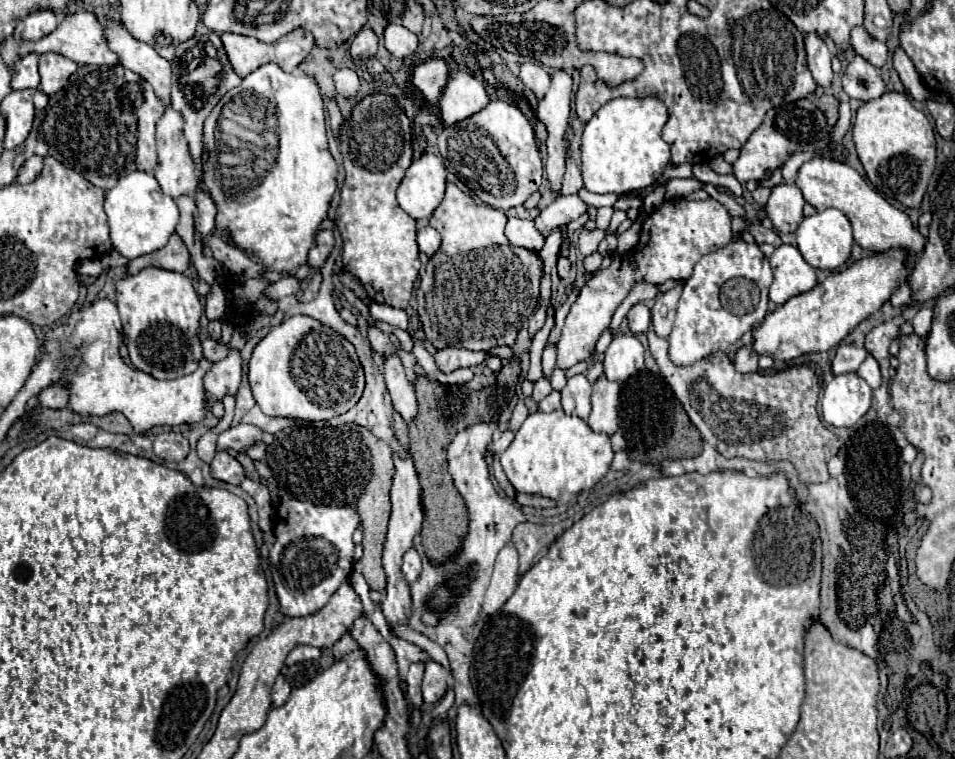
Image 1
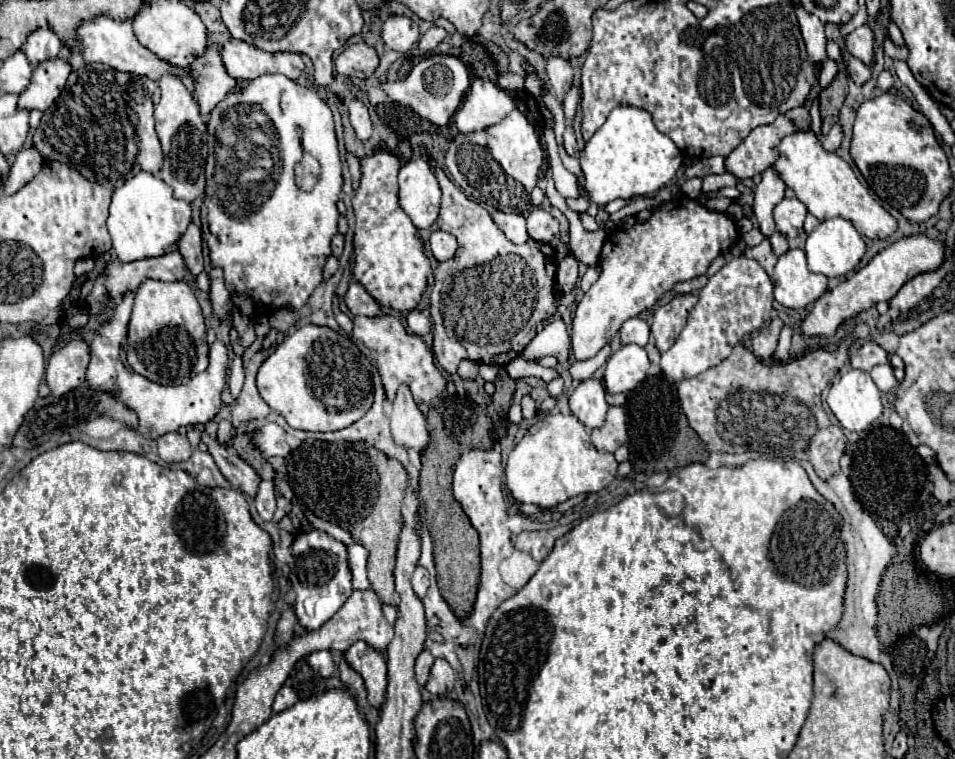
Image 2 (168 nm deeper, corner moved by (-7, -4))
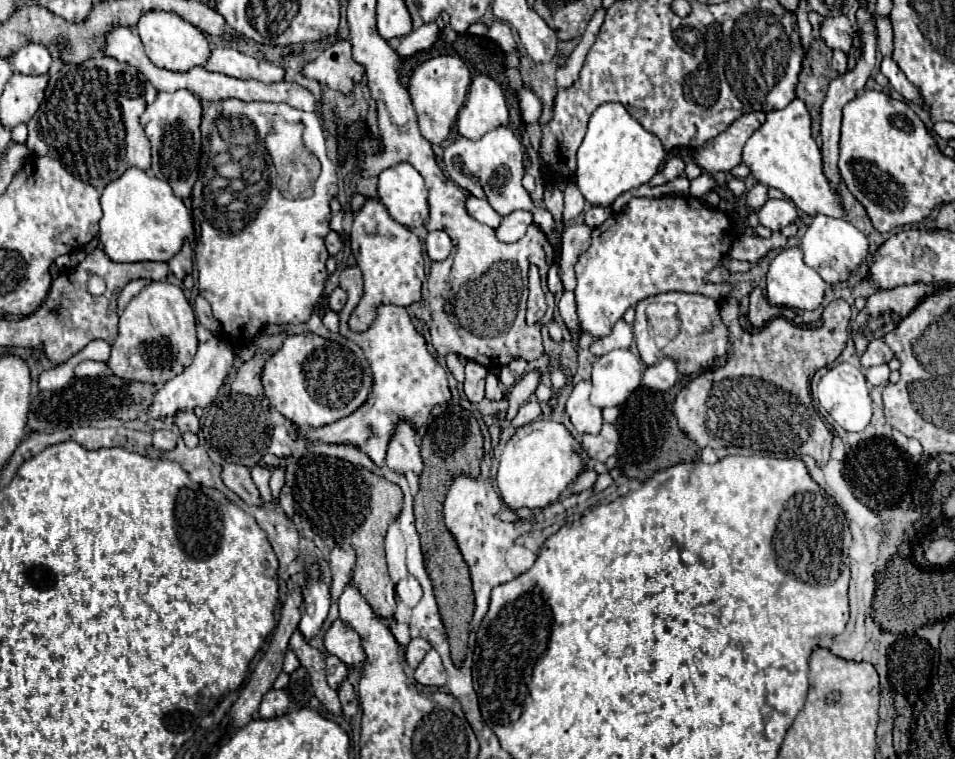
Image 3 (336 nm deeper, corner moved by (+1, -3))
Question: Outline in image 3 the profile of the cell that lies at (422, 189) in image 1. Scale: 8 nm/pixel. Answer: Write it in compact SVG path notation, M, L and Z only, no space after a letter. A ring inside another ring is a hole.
M400 162L380 172L378 198L402 226L416 228L424 226L428 220L428 190L424 178L408 162Z

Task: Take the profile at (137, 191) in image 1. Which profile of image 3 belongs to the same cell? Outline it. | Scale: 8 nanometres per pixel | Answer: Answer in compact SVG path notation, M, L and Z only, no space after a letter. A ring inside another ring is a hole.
M128 168L118 180L110 182L100 196L100 204L104 216L98 238L112 262L168 262L192 232L192 214L184 202L172 194L166 182L138 168Z

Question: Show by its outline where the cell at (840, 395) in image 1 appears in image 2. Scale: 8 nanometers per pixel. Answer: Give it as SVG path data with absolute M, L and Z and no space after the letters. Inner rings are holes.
M848 369L830 387L828 407L848 431L864 431L882 415L882 397L866 371Z

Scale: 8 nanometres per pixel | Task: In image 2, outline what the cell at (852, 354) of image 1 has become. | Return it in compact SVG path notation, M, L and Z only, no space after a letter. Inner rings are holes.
M874 341L864 343L858 349L858 353L852 357L852 367L862 371L870 371L874 365L882 365L882 363L888 363L888 353Z

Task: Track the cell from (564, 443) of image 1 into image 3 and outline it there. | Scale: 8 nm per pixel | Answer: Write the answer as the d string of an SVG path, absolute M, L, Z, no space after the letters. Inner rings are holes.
M540 420L520 426L508 440L500 456L496 484L502 500L512 510L522 506L546 508L548 504L556 502L568 484L576 480L586 468L592 468L598 475L606 472L606 466L602 462L594 462L564 424L556 420Z

